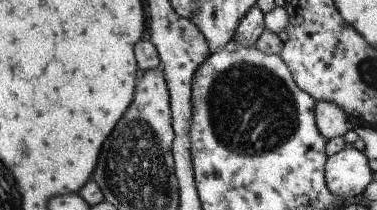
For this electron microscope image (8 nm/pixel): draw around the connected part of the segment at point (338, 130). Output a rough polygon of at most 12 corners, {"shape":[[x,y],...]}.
{"shape":[[317,102],[317,129],[327,141],[352,129],[334,103]]}

